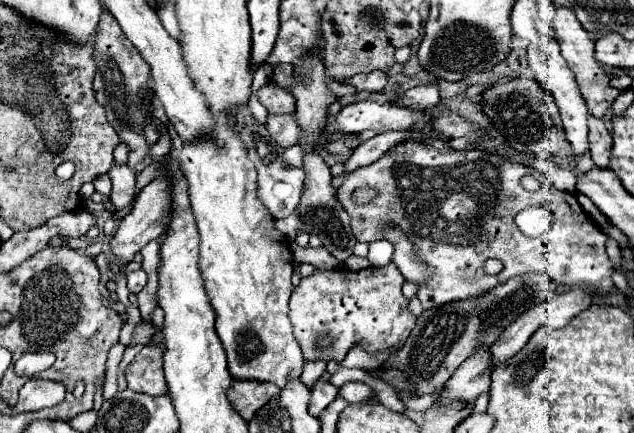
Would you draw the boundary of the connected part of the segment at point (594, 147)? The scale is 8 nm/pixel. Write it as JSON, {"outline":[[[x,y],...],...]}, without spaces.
{"outline":[[[589,116],[589,142],[591,142],[591,158],[593,158],[595,166],[609,168],[613,138],[601,118]]]}

